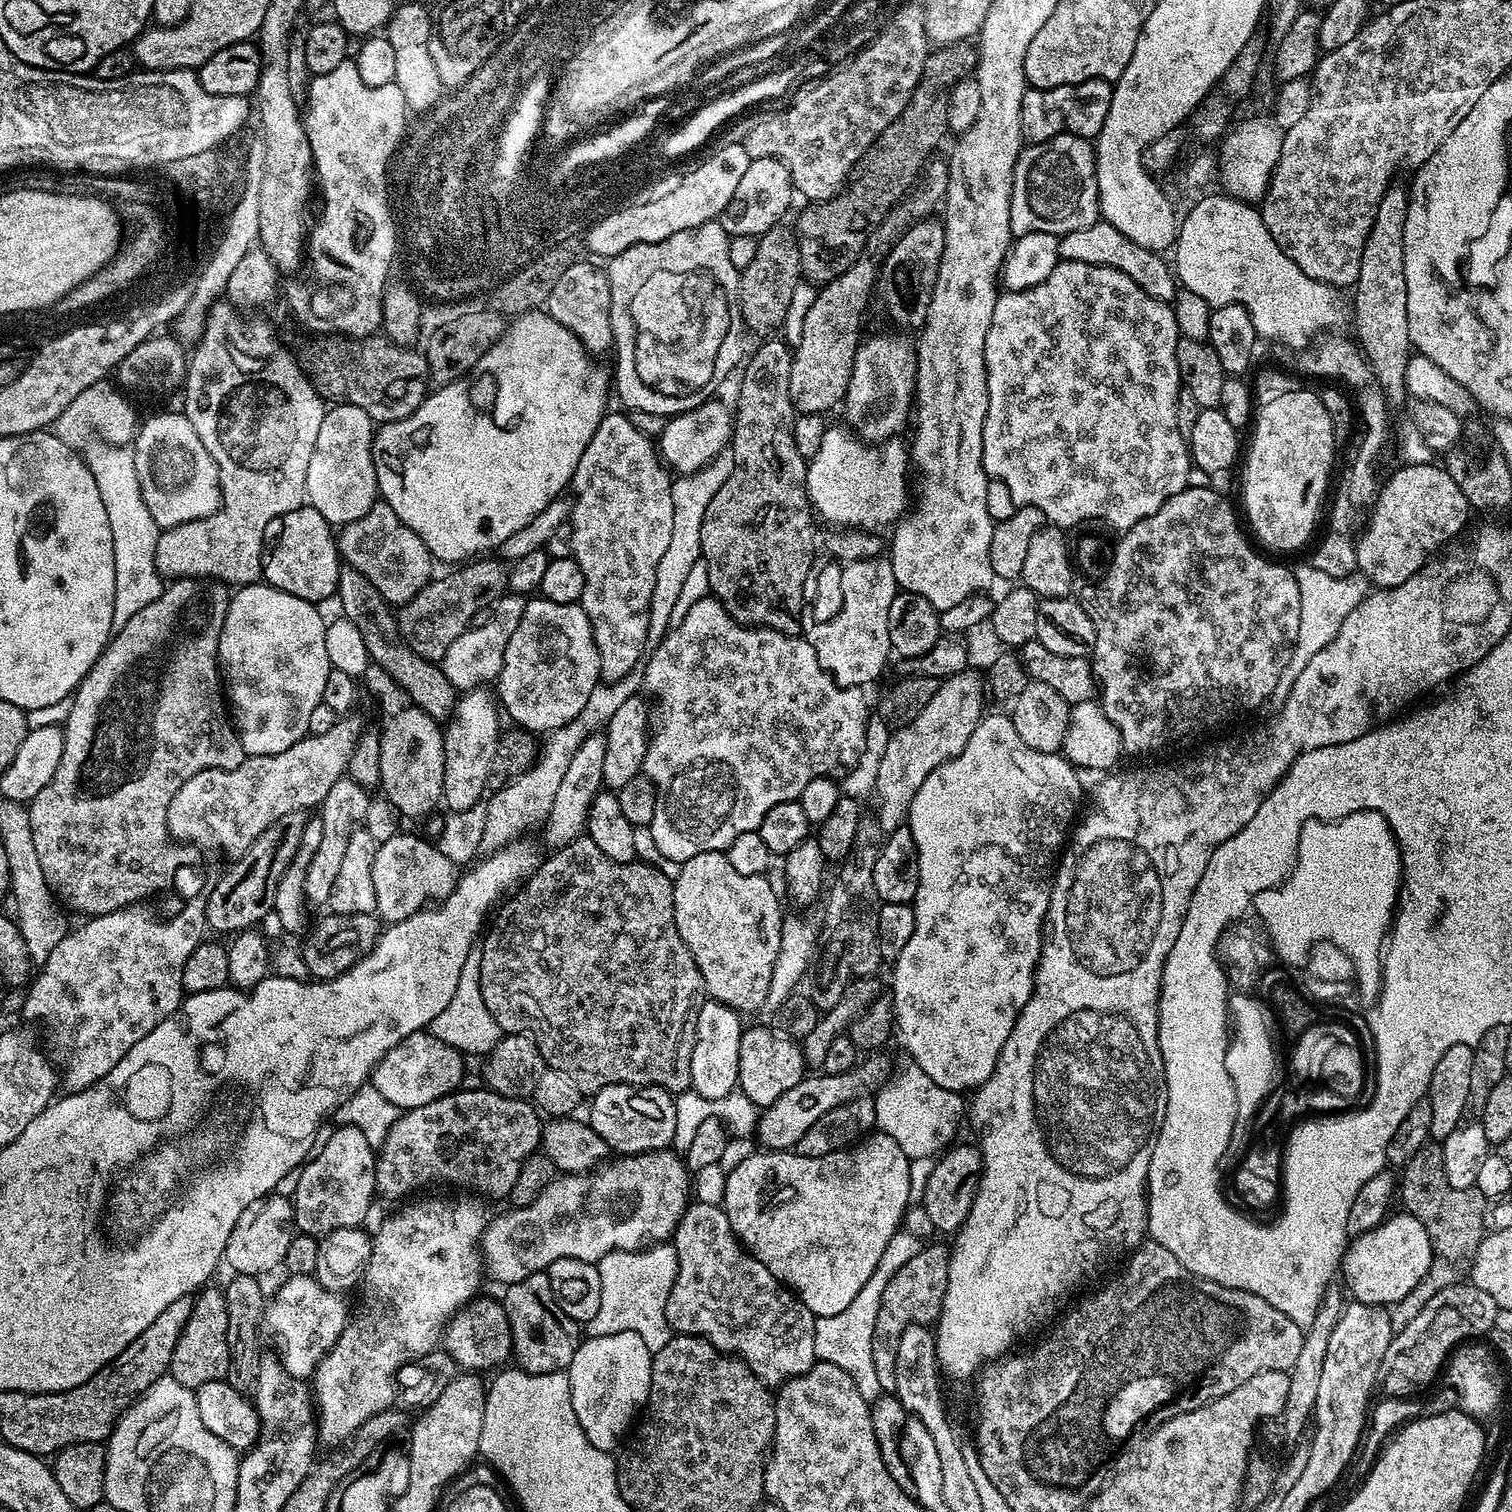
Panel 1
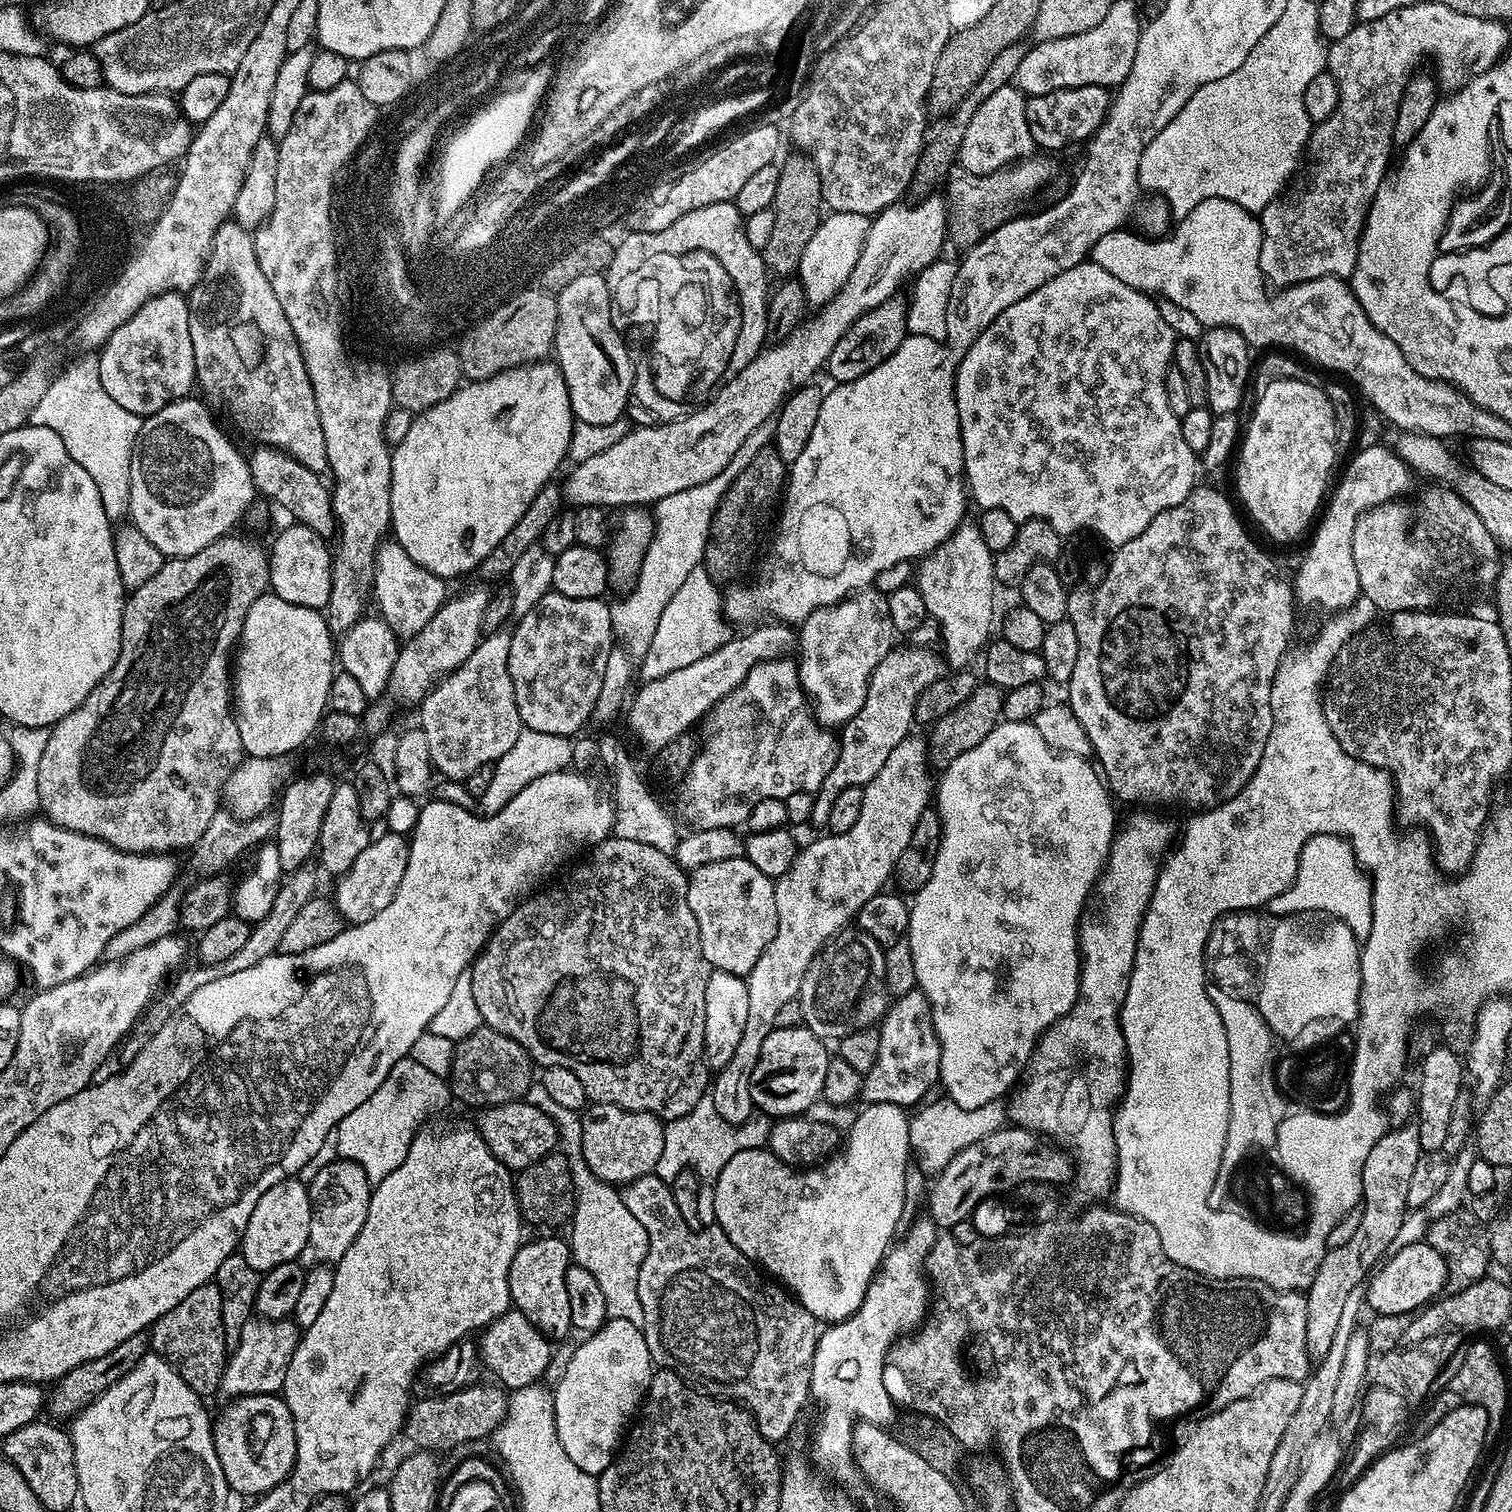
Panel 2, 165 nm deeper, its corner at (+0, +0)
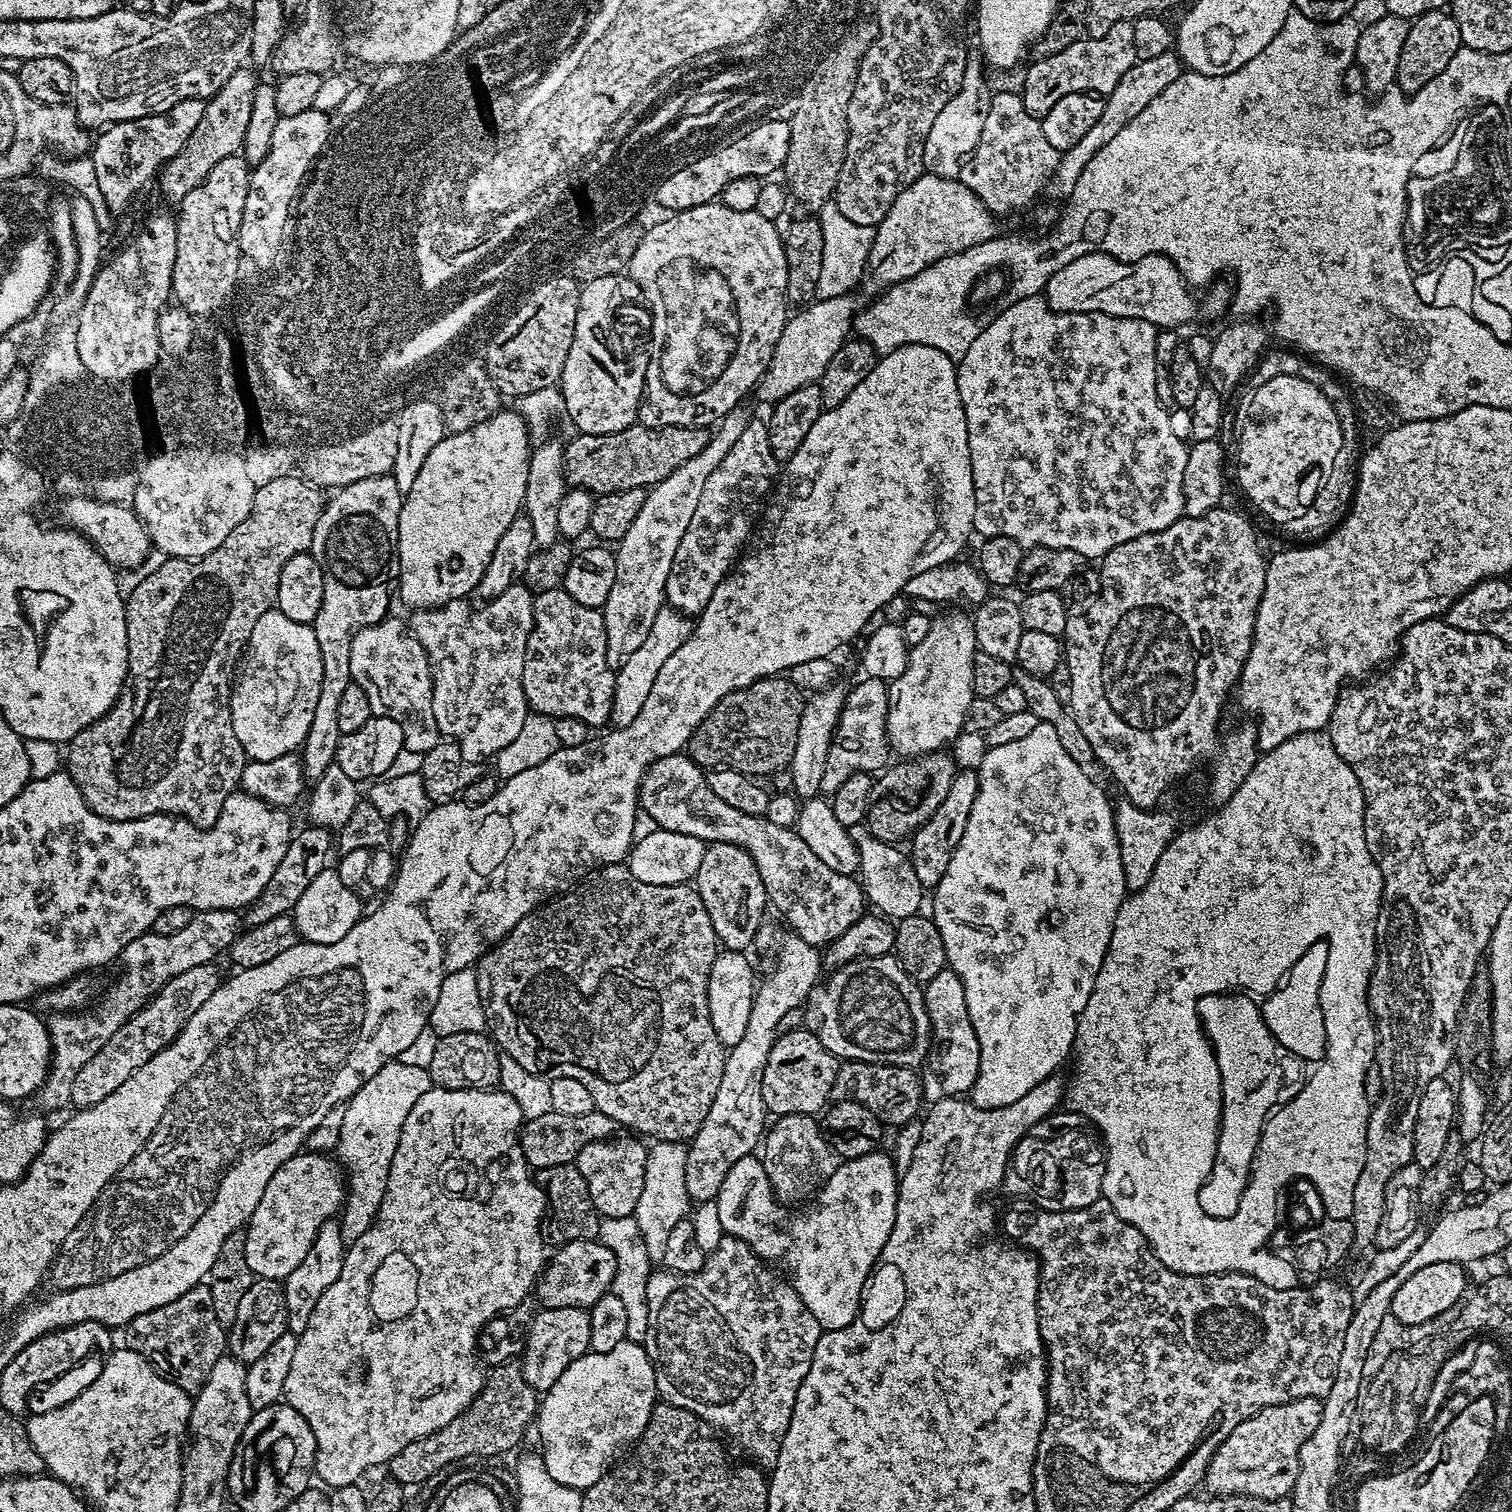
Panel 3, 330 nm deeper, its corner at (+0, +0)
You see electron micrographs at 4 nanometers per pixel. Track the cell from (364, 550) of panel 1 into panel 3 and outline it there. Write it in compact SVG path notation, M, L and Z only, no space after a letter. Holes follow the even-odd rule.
M527 583L511 584L493 600L481 603L477 612L468 612L467 599L452 600L441 608L415 609L408 618L409 631L422 642L426 658L432 667L432 701L434 722L438 722L441 737L457 744L468 760L479 762L495 758L522 731L522 722L530 715L522 686L522 670L526 646L534 622L536 596Z

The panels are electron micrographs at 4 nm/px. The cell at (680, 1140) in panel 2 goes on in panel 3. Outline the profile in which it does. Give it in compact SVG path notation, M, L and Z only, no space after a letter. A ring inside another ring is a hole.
M674 1140L655 1141L648 1149L645 1181L638 1206L633 1212L646 1242L648 1257L653 1263L661 1263L666 1241L677 1222L689 1215L692 1201L686 1190L686 1158L688 1149L685 1143Z

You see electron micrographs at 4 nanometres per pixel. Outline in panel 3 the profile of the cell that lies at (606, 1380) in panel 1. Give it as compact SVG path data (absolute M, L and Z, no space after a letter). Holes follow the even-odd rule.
M625 1339L608 1353L589 1350L582 1358L572 1360L570 1366L566 1366L562 1378L558 1378L552 1389L543 1393L538 1404L540 1448L546 1470L550 1470L550 1476L556 1482L562 1482L562 1486L581 1490L594 1486L594 1482L605 1476L608 1469L639 1440L646 1430L646 1422L650 1422L650 1414L656 1403L656 1375L644 1344L635 1344L632 1340Z

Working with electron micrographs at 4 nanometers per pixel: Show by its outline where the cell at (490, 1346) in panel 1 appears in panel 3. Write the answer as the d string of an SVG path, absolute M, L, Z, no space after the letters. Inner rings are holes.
M541 1307L540 1313L532 1320L532 1325L526 1328L523 1337L524 1349L519 1365L524 1371L526 1382L537 1394L548 1392L562 1378L566 1366L572 1360L582 1358L590 1350L590 1318L583 1308L546 1308Z

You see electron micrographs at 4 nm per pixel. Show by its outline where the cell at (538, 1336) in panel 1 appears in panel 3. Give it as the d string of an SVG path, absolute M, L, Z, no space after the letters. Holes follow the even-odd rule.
M599 1238L594 1240L575 1240L569 1244L561 1244L551 1253L545 1263L544 1271L536 1282L534 1296L546 1308L583 1308L592 1307L602 1294L610 1291L616 1273L614 1250L606 1246Z

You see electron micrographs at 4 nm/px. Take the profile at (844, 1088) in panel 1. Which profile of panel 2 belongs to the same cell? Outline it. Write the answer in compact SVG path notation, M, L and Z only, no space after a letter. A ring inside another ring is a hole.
M915 990L895 997L878 1031L880 1053L869 1072L863 1073L863 1103L890 1102L905 1110L911 1109L925 1099L923 1096L932 1087L937 1087L940 1078L940 1039L932 1025L932 1007L926 994Z

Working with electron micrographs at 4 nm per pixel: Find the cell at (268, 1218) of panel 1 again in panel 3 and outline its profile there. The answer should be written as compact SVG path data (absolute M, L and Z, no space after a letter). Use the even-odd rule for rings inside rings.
M301 1150L266 1182L262 1202L246 1225L246 1262L253 1277L284 1281L306 1258L306 1250L314 1242L318 1230L341 1211L346 1200L346 1176L341 1165L328 1156Z

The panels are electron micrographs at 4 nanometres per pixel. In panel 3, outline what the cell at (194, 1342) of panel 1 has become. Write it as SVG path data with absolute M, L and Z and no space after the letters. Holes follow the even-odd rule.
M207 1283L195 1284L186 1294L174 1298L174 1302L166 1302L166 1306L158 1306L154 1310L146 1310L146 1314L138 1314L122 1329L123 1343L130 1350L146 1357L156 1367L157 1372L175 1380L183 1392L195 1394L210 1378L210 1370L214 1370L214 1362L226 1355L226 1326L218 1322L218 1314L214 1314L214 1297L211 1296Z

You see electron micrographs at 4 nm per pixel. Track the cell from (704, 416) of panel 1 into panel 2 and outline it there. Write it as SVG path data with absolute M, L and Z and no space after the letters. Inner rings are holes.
M928 194L923 198L917 199L917 204L904 204L905 202L897 202L893 204L892 207L886 208L883 212L879 213L879 215L872 220L872 228L864 236L864 245L862 246L860 257L854 266L854 270L847 273L844 284L838 290L838 294L830 303L825 304L823 308L819 309L819 311L813 315L816 316L813 320L811 320L811 318L805 319L803 323L801 323L800 327L795 328L786 339L775 343L773 346L765 347L763 351L761 351L760 355L755 356L741 372L735 373L735 375L727 381L717 395L712 398L710 403L704 405L703 408L698 409L697 412L690 412L686 416L681 416L679 420L648 422L645 423L645 428L633 427L620 442L615 443L614 446L610 447L610 449L603 451L602 454L595 455L594 458L587 459L586 462L575 465L575 467L571 469L573 472L569 474L568 481L563 481L563 499L567 501L567 503L569 500L569 502L572 503L572 506L575 506L576 508L598 506L599 508L606 508L609 510L623 510L633 506L655 506L655 504L662 498L667 498L670 494L678 494L678 490L690 490L690 486L702 486L702 482L710 482L710 478L717 476L723 468L729 467L729 465L732 464L734 454L738 452L739 446L748 439L750 434L754 433L754 430L756 430L758 426L761 426L762 422L766 421L766 418L770 418L772 416L775 417L776 413L780 410L781 404L783 404L797 388L807 385L809 381L811 381L808 379L810 379L811 376L819 370L819 368L821 371L821 369L827 365L830 354L834 350L834 346L838 346L838 338L842 338L842 334L846 334L846 330L851 327L852 324L858 322L858 320L867 312L874 310L878 306L882 306L882 302L893 299L893 297L899 293L896 291L898 291L908 279L909 283L913 277L923 272L925 268L930 267L936 260L941 259L943 252L940 251L944 248L944 242L946 244L946 241L949 239L948 224L950 207L949 201L945 199L943 195L940 195L941 197L934 195L938 194Z

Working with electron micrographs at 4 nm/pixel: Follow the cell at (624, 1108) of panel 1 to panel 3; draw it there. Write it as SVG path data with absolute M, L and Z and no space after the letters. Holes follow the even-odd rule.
M620 1134L611 1140L595 1140L590 1142L590 1146L582 1146L574 1162L582 1178L586 1178L586 1186L590 1186L590 1199L594 1201L596 1211L601 1217L631 1216L638 1206L638 1198L641 1197L649 1145L635 1135L624 1135L628 1136Z

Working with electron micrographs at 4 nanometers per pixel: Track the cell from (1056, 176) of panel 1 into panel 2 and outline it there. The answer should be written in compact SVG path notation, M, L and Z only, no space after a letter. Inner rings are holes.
M1029 158L992 175L972 175L964 168L951 169L947 174L946 196L949 201L949 239L960 250L969 250L983 235L990 233L1011 217L1016 203L1038 193L1052 178L1053 166L1046 160Z

